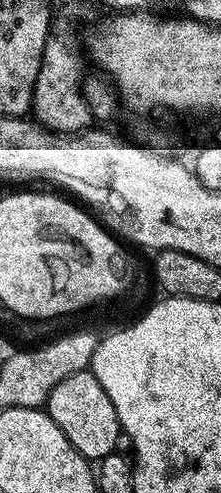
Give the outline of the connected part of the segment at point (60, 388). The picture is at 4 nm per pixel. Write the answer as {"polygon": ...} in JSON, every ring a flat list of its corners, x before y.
{"polygon":[[90,371,77,375,69,375,69,379,61,379,57,387,49,395,45,406,46,413,51,416,53,423,65,431,65,439,73,443,73,447,88,461,97,463,105,455,116,452,115,445,121,441,121,426,119,416,113,407,113,399,105,395,105,387,97,383]]}

